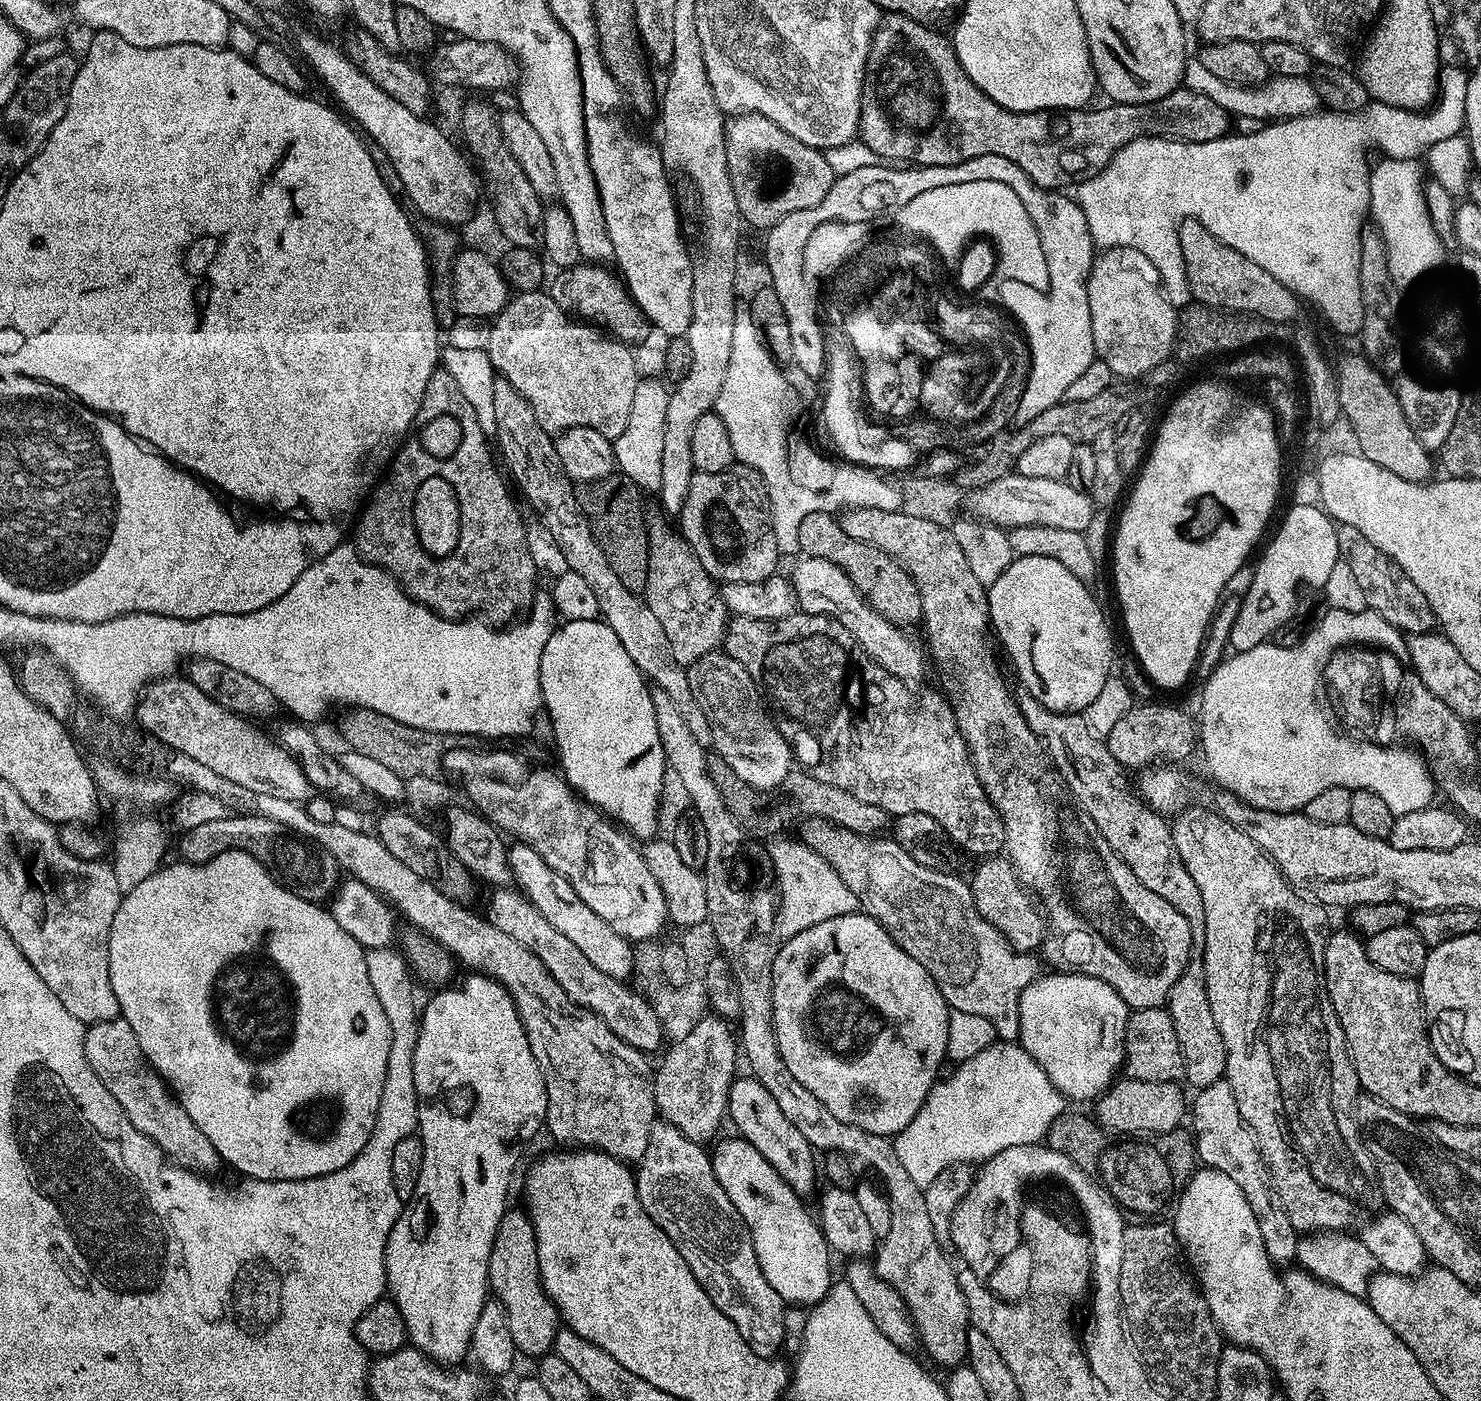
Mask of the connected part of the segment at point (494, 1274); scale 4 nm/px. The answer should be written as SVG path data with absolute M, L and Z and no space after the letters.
M505 1211L490 1250L488 1286L491 1295L499 1300L516 1343L517 1353L533 1358L547 1356L553 1351L556 1333L562 1321L554 1302L546 1294L538 1266L538 1242L527 1211Z

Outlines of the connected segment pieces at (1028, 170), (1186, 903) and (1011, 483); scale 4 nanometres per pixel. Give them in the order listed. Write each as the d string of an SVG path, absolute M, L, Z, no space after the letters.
M894 12L885 15L883 19L881 19L880 25L876 27L876 33L872 36L870 54L864 67L864 89L862 90L862 98L860 99L860 130L858 136L870 150L888 162L903 162L908 166L923 166L925 168L961 164L970 158L990 156L995 152L995 155L1006 158L1010 162L1018 165L1039 188L1061 190L1060 188L1066 187L1067 184L1079 186L1083 184L1085 180L1094 178L1114 158L1114 154L1118 154L1118 150L1122 150L1122 146L1126 146L1130 142L1134 142L1143 136L1161 136L1167 140L1181 140L1182 142L1210 142L1211 140L1217 140L1218 138L1229 135L1231 128L1228 127L1234 124L1233 117L1229 116L1226 110L1222 110L1222 106L1215 105L1215 103L1211 101L1210 98L1206 98L1204 94L1198 94L1194 90L1183 86L1174 89L1170 94L1166 94L1166 98L1158 98L1154 102L1142 102L1141 104L1108 102L1105 103L1105 105L1105 108L1069 108L1066 114L1061 115L1064 117L1061 118L1060 124L1052 124L1053 113L1051 111L1011 112L1005 108L1000 108L998 102L994 102L982 90L978 90L978 86L974 86L972 79L964 73L956 57L956 51L952 49L952 41L945 33L943 36L940 30L937 30L935 27L919 24L914 18L903 16L901 12Z
M1027 694L1021 695L1018 703L1022 718L1026 718L1026 726L1030 726L1040 739L1075 807L1087 817L1091 827L1100 831L1102 838L1134 872L1138 882L1154 890L1158 898L1166 898L1166 902L1186 918L1190 924L1193 949L1203 949L1206 910L1202 910L1202 894L1198 894L1198 886L1194 886L1194 878L1190 878L1190 870L1186 870L1178 854L1178 846L1174 846L1171 823L1139 799L1133 789L1132 792L1128 789L1128 780L1124 777L1127 776L1126 769L1110 754L1107 743L1093 734L1083 715L1052 712Z
M1019 474L1000 477L989 485L969 491L966 508L975 519L1005 530L1018 526L1058 526L1058 530L1083 533L1089 531L1092 515L1098 512L1091 495L1083 488L1074 487L1067 479L1026 478Z

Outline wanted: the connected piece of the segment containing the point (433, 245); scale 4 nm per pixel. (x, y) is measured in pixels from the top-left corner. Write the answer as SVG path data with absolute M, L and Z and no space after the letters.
M372 146L369 147L370 158L374 158L374 166L378 166L378 175L382 177L382 182L386 182L386 190L394 194L394 198L400 204L400 209L406 214L406 218L412 221L414 230L422 242L422 246L428 255L428 267L432 281L430 282L430 302L434 306L434 318L436 325L441 330L447 330L454 326L458 319L456 303L454 302L454 262L456 255L462 251L460 236L455 227L451 224L443 224L437 220L431 220L429 216L421 216L420 211L414 206L412 199L406 194L406 186L402 186L402 178L398 178L398 170L394 170L394 162L386 158L386 150Z

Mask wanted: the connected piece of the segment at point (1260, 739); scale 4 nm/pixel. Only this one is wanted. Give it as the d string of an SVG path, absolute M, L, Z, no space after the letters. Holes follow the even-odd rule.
M1328 608L1324 615L1311 625L1305 631L1304 636L1294 646L1289 648L1280 648L1277 644L1267 643L1254 646L1254 650L1246 650L1245 652L1232 652L1229 660L1224 660L1212 673L1208 676L1208 681L1204 684L1204 693L1200 696L1200 716L1198 715L1198 744L1204 748L1204 760L1208 763L1208 772L1214 779L1220 783L1219 787L1225 792L1234 794L1238 797L1242 804L1249 804L1251 808L1261 808L1262 810L1270 810L1271 812L1299 812L1304 809L1306 802L1310 802L1310 798L1314 798L1318 794L1322 794L1322 790L1326 790L1330 786L1342 786L1343 788L1357 789L1365 788L1374 794L1378 794L1378 798L1382 798L1382 802L1386 802L1386 806L1390 810L1393 818L1397 816L1405 816L1411 814L1413 810L1422 810L1429 807L1433 803L1432 792L1434 796L1434 785L1432 782L1432 774L1428 770L1428 762L1424 759L1419 751L1408 748L1383 748L1380 744L1371 744L1371 739L1365 738L1357 743L1349 741L1339 741L1334 738L1332 731L1325 727L1320 716L1314 714L1312 708L1312 684L1316 684L1316 676L1320 672L1320 664L1324 664L1324 656L1328 656L1328 652L1332 652L1332 648L1336 648L1336 644L1342 642L1358 642L1372 643L1374 648L1379 651L1393 649L1399 654L1407 653L1408 642L1403 635L1394 634L1394 629L1390 626L1390 622L1386 622L1386 618L1382 618L1382 614L1374 611L1367 612L1347 612L1346 610L1334 610ZM1292 716L1296 716L1296 732L1304 732L1304 740L1292 740Z

